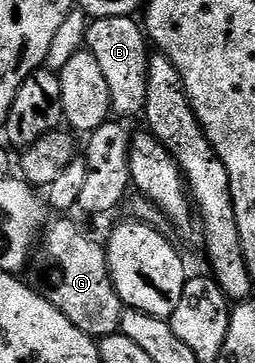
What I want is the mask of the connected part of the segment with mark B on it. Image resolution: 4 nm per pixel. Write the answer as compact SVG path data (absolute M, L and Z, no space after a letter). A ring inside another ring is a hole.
M101 17L91 19L87 25L86 50L97 57L97 65L109 85L112 112L120 120L128 121L136 115L142 116L147 96L147 61L149 58L149 40L144 28L135 24L134 18L118 19Z

